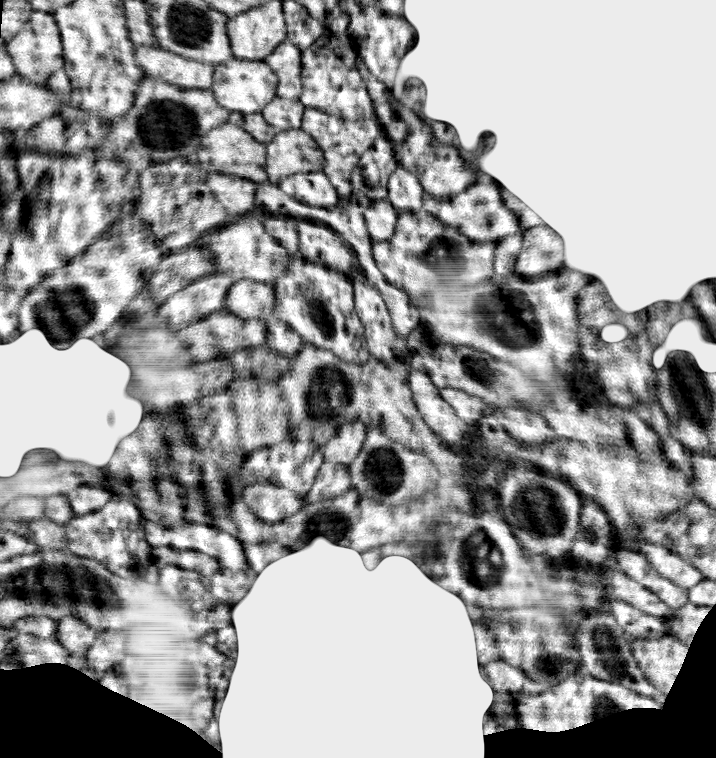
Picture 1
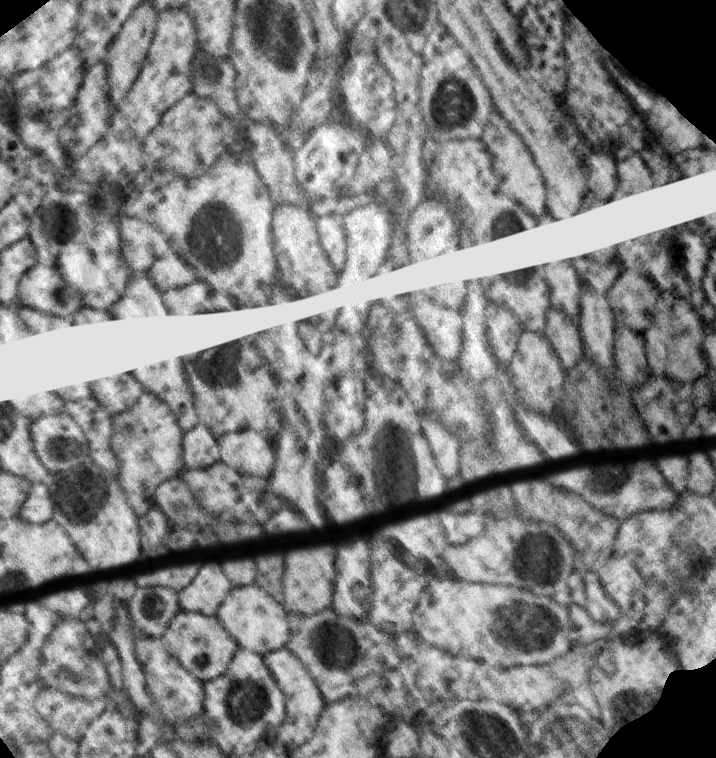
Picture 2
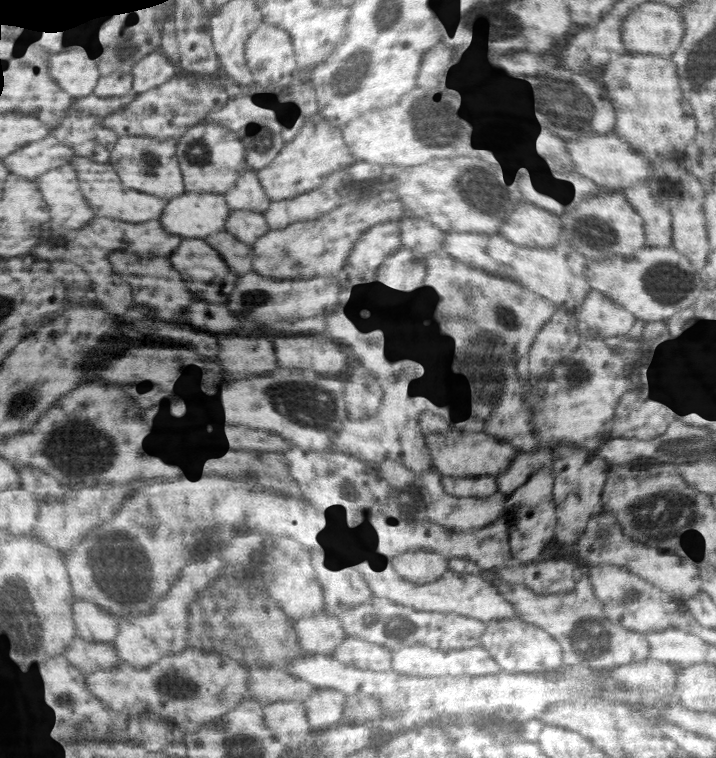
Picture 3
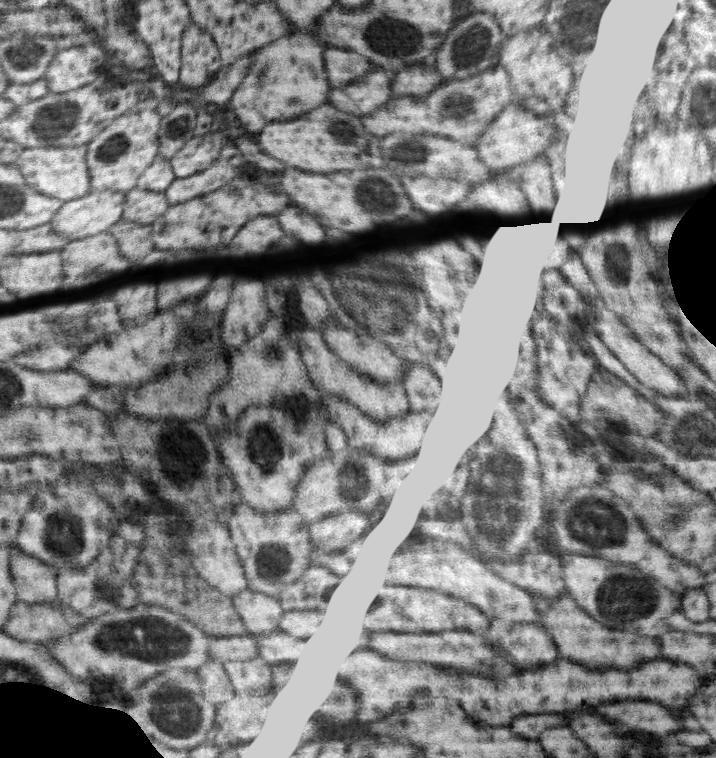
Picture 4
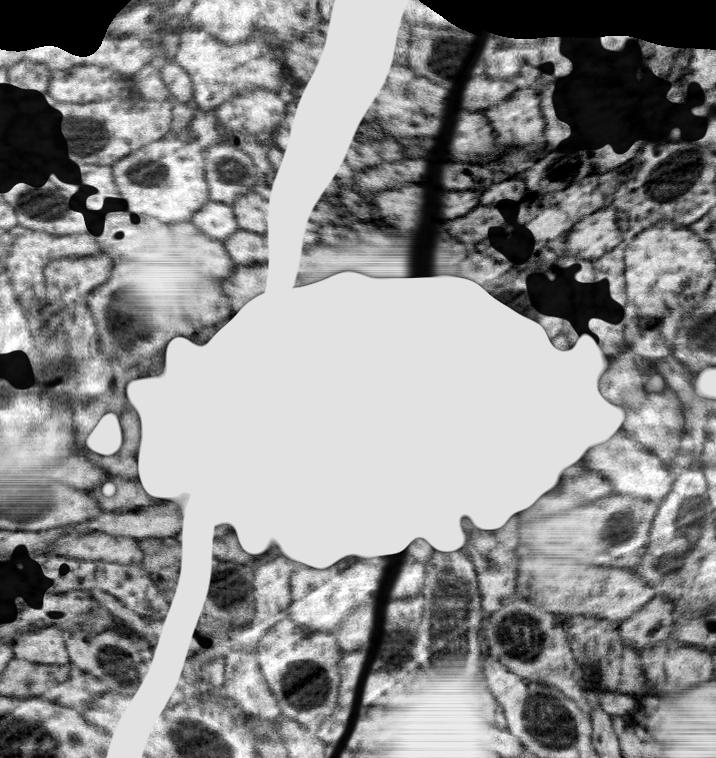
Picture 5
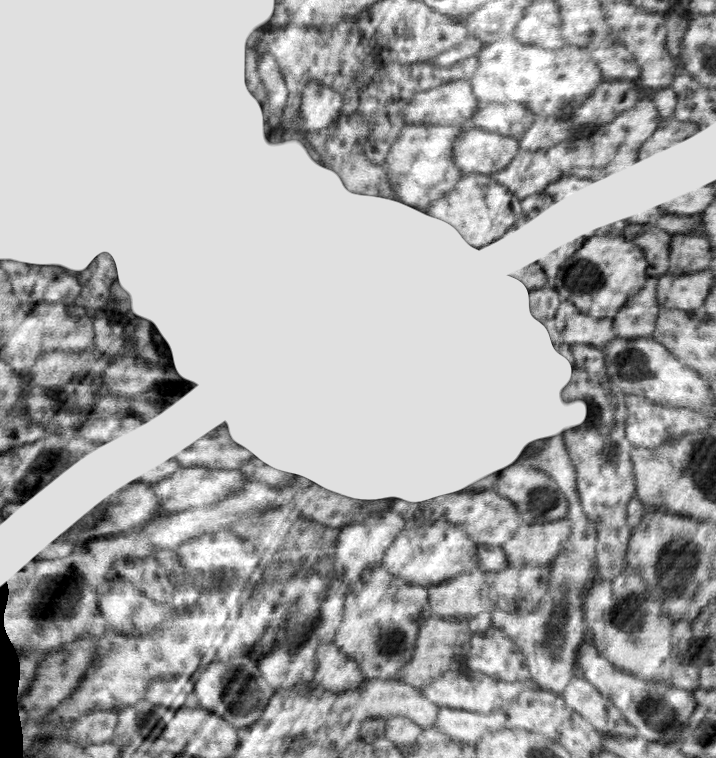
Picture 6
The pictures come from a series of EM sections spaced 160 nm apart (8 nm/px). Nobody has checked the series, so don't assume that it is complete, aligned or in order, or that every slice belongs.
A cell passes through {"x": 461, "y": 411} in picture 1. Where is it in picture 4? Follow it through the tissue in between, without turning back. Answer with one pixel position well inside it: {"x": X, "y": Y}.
{"x": 376, "y": 401}

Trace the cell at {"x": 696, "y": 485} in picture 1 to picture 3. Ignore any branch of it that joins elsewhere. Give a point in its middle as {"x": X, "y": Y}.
{"x": 707, "y": 475}

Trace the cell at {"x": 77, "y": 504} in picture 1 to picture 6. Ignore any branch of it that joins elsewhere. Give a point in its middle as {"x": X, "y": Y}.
{"x": 173, "y": 692}

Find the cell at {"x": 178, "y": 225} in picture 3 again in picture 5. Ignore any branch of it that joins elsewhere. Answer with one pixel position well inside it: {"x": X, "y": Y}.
{"x": 131, "y": 236}

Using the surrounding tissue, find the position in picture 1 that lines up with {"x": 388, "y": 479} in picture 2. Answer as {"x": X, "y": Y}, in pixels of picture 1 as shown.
{"x": 306, "y": 289}

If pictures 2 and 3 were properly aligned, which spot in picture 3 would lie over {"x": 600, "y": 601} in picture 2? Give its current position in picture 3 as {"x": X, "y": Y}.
{"x": 6, "y": 469}

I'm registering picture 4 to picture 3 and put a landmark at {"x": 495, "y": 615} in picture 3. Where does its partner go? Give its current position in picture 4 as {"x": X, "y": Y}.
{"x": 470, "y": 584}

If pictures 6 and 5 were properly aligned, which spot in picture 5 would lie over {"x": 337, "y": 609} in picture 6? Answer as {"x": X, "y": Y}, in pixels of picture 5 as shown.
{"x": 253, "y": 647}

